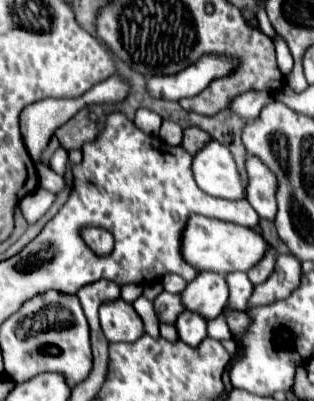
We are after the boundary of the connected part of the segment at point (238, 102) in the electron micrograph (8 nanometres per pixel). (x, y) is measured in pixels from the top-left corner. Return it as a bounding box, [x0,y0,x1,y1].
[230,92,272,120]

